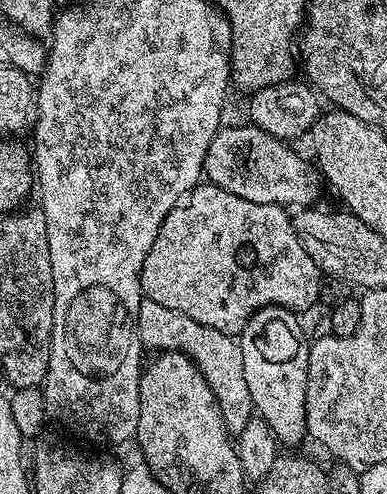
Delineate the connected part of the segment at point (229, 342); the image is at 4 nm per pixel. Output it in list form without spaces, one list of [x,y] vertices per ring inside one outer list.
[[[146,299],[140,300],[139,310],[135,313],[137,337],[154,351],[174,351],[190,357],[206,375],[215,374],[210,378],[210,384],[218,395],[227,430],[233,435],[245,431],[247,425],[252,424],[253,410],[251,396],[245,387],[245,369],[242,366],[242,349],[239,341],[229,334],[219,334],[209,327],[195,323],[193,319],[174,313],[168,307],[161,307],[161,303],[153,303]]]

